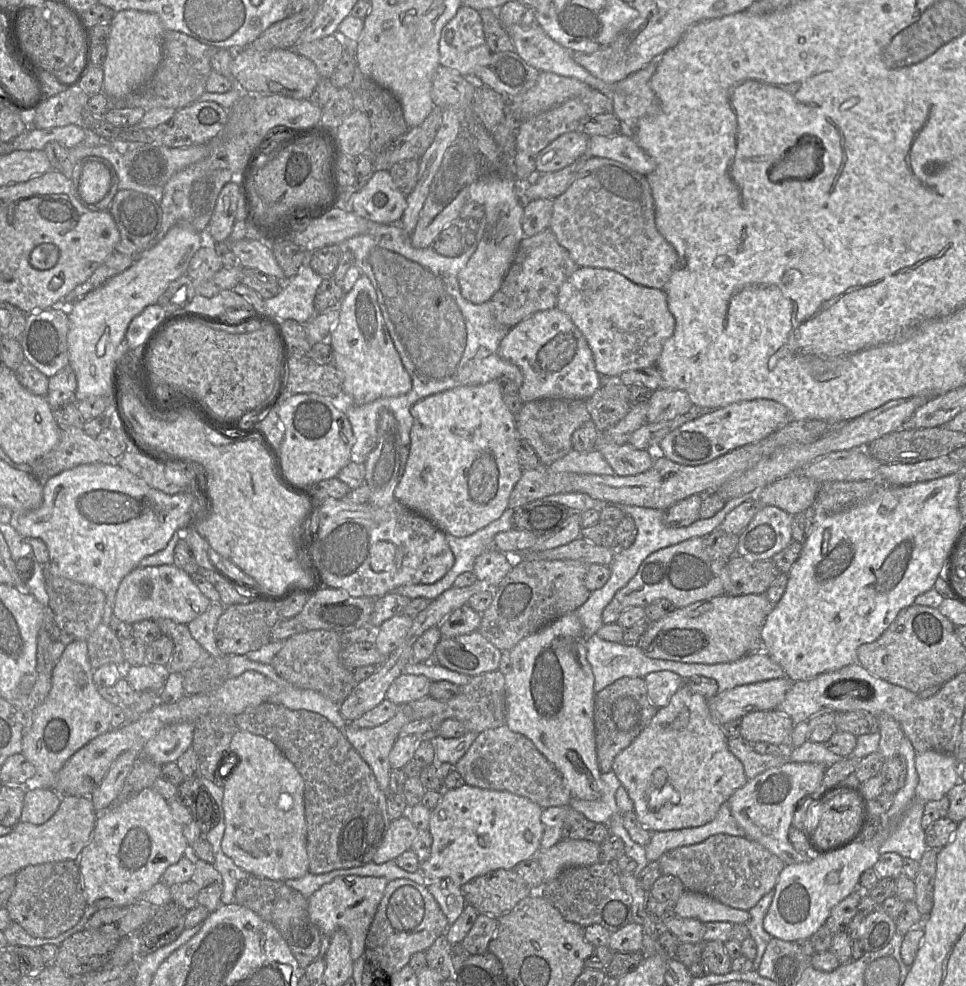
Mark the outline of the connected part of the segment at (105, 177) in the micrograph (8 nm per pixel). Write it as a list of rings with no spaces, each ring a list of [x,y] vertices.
[[[88,156],[76,164],[78,165],[83,162],[84,165],[77,187],[77,197],[88,204],[96,204],[100,202],[108,194],[112,185],[111,168],[114,169],[112,164],[104,158],[102,158],[102,161],[96,159],[99,159],[99,157]]]

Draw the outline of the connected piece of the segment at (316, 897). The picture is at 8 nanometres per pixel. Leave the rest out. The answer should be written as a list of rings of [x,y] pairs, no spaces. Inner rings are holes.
[[[341,876],[322,885],[308,897],[309,918],[325,935],[344,931],[350,940],[353,961],[365,952],[366,938],[389,880],[375,876]]]

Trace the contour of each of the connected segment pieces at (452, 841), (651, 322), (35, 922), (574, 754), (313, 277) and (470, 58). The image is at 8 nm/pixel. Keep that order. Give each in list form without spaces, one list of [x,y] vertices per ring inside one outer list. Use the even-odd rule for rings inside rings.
[[[464,784],[442,790],[442,798],[432,809],[429,832],[432,836],[431,854],[422,862],[420,871],[429,881],[448,877],[463,886],[475,877],[498,869],[514,869],[520,862],[536,857],[544,832],[541,822],[543,808],[530,799],[508,791],[484,789]]]
[[[578,267],[578,269],[561,285],[555,307],[566,313],[582,333],[593,353],[595,368],[597,372],[604,377],[618,378],[618,376],[625,371],[655,366],[665,341],[673,335],[675,330],[675,319],[668,309],[667,296],[663,290],[633,283],[620,273],[609,269]]]
[[[77,860],[36,864],[17,872],[15,888],[4,907],[12,922],[39,938],[55,938],[74,927],[87,906]]]
[[[576,611],[566,613],[523,638],[510,650],[512,669],[505,676],[505,725],[533,742],[538,751],[561,774],[572,798],[595,800],[603,790],[597,760],[594,724],[594,675],[587,660],[586,638]]]
[[[307,251],[298,272],[285,283],[280,283],[281,290],[276,296],[264,300],[266,307],[279,320],[306,324],[316,315],[314,297],[323,277],[310,267],[313,252]]]
[[[462,5],[441,31],[439,40],[440,65],[454,70],[462,76],[474,79],[474,73],[478,68],[488,63],[491,55],[492,51],[485,39],[479,11]]]

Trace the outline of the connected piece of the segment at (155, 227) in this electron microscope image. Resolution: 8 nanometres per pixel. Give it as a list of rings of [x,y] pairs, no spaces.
[[[119,190],[108,208],[120,233],[116,251],[138,256],[154,246],[162,222],[162,210],[150,195]]]

